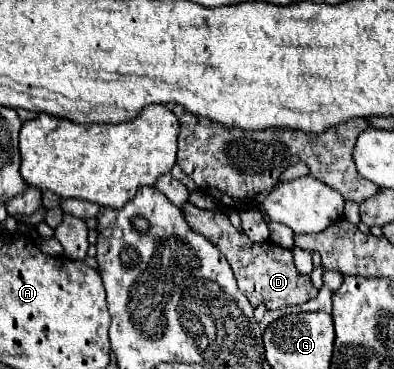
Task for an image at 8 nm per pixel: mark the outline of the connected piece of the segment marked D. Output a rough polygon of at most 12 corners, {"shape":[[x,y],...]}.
{"shape":[[183,203],[193,231],[227,257],[253,307],[305,303],[317,295],[293,255],[253,243],[221,211]]}

